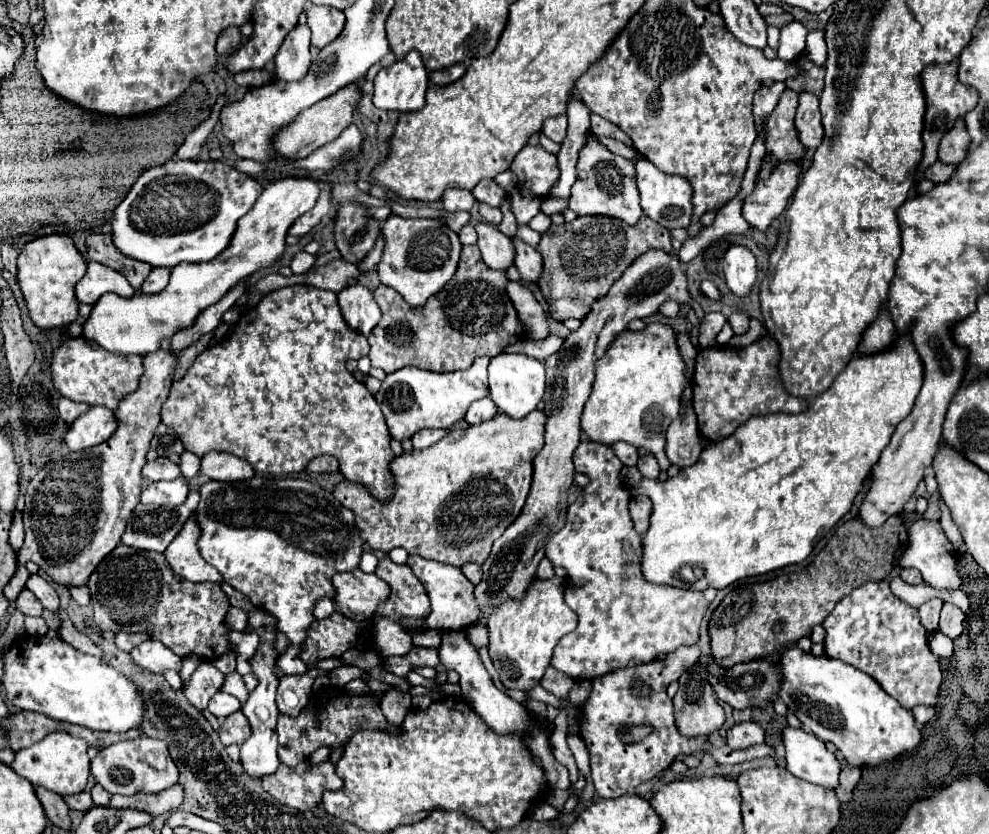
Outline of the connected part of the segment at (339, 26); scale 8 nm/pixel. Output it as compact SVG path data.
M312 5L308 11L308 27L312 31L312 45L322 49L332 43L344 29L344 13L332 7Z

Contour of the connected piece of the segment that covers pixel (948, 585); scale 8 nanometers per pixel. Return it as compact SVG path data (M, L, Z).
M916 521L910 527L910 543L906 553L900 557L900 567L914 567L922 573L924 581L932 587L940 589L958 589L960 587L960 577L956 571L956 559L952 557L954 547L946 539L942 527L938 521Z

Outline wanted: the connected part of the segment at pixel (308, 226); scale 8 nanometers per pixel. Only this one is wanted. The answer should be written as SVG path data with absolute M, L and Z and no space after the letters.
M324 183L322 185L322 195L320 195L316 207L312 211L304 213L302 217L298 217L298 221L294 221L294 225L290 227L288 235L292 235L292 237L304 237L304 235L308 235L322 221L322 217L330 211L328 197L330 197L330 185Z

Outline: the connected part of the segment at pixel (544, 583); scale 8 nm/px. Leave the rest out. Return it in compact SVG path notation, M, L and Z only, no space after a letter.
M534 579L530 589L526 589L526 597L522 601L506 601L490 613L486 619L486 627L490 633L488 655L500 675L504 687L528 691L536 687L550 665L552 649L566 633L574 631L578 625L576 613L564 601L564 579Z

